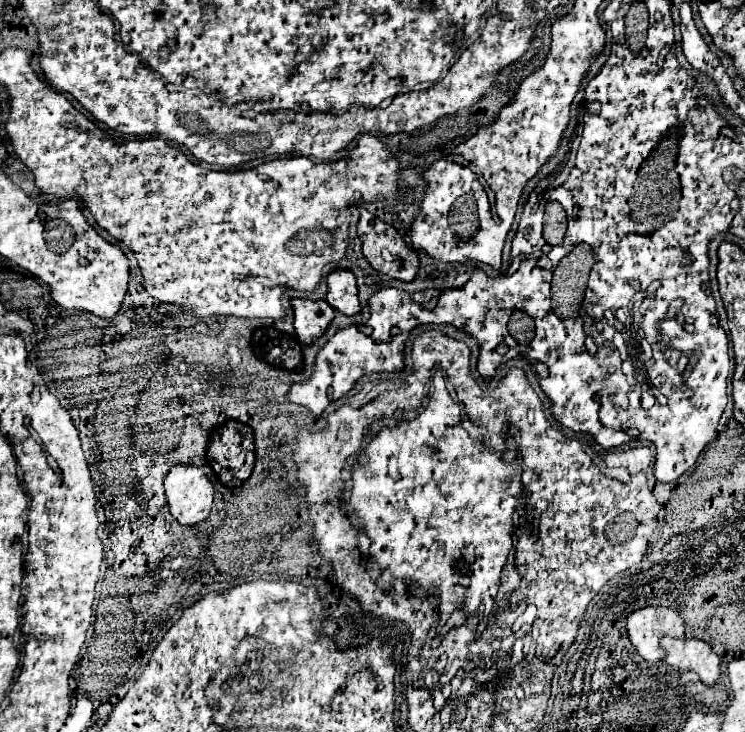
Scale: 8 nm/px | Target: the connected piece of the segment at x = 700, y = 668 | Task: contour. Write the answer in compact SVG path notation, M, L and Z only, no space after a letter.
M664 636L660 645L667 650L665 662L677 670L691 670L701 676L705 684L715 684L720 676L721 658L713 648L697 638L677 640Z

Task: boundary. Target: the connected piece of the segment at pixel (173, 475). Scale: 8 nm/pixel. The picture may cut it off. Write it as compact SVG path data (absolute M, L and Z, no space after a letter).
M173 466L165 478L169 512L183 526L195 526L209 516L213 492L207 474L197 466Z

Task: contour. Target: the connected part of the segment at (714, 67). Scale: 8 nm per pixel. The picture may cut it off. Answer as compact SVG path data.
M681 4L681 46L683 46L683 54L687 58L687 62L701 74L707 74L715 84L721 82L721 78L725 76L725 68L719 64L719 58L715 54L711 54L709 46L705 44L703 36L699 34L695 22L693 22L693 14L691 14L691 6L689 4Z

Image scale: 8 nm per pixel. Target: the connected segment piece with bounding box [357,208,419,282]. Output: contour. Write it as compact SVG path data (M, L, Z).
M361 208L361 220L357 224L357 232L363 240L363 254L377 272L387 274L387 276L401 280L401 282L415 280L415 276L419 272L419 254L415 250L409 250L403 236L391 224L385 224L383 220L375 218L373 214L369 214L367 210Z

